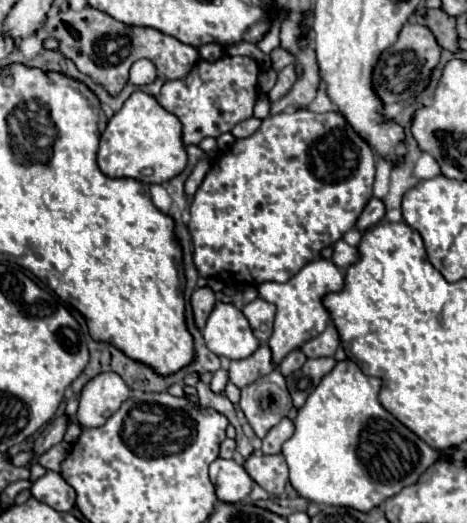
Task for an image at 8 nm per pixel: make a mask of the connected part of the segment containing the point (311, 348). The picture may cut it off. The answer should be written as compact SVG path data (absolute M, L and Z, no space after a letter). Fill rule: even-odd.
M329 322L329 324L327 324L327 328L325 328L325 332L323 332L323 334L319 334L319 336L315 336L313 340L305 342L305 344L301 346L301 350L307 354L307 358L333 356L333 354L335 354L335 350L339 348L339 344L341 344L339 332L337 332L335 324L333 324L333 322Z

